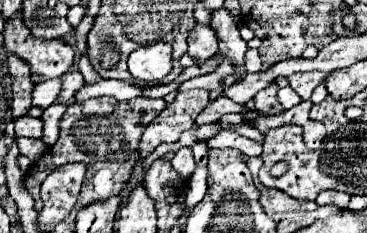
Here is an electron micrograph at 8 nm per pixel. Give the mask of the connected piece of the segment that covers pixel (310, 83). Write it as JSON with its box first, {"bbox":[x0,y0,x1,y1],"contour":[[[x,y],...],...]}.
{"bbox":[289,71,327,99],"contour":[[[311,71],[311,73],[293,73],[291,77],[289,77],[289,85],[291,85],[291,89],[301,97],[301,99],[309,99],[311,97],[311,93],[313,93],[313,89],[325,79],[327,75],[323,75],[323,73],[319,73],[319,71]]]}

